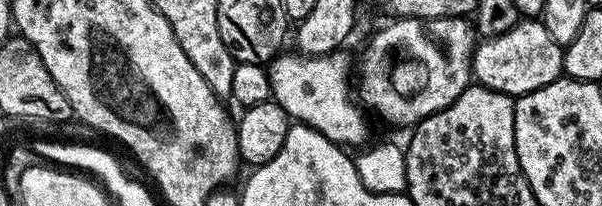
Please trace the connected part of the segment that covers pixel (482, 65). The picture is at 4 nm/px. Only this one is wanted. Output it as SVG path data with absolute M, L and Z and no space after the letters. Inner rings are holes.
M521 20L510 32L497 38L485 38L472 52L472 77L494 92L519 96L546 88L564 74L564 47L546 32L543 21Z

